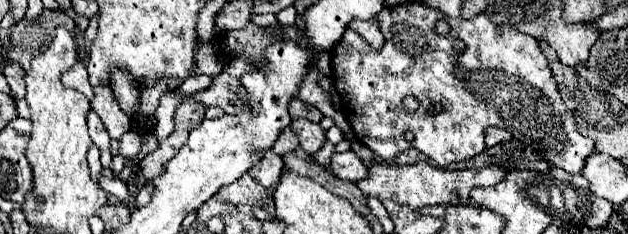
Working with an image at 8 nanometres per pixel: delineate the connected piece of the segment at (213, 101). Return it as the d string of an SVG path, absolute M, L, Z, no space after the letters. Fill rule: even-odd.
M221 71L219 75L213 77L211 87L195 91L191 95L191 99L203 103L205 107L221 107L223 109L225 105L229 105L233 101L233 95L237 95L237 91L239 91L239 79Z

